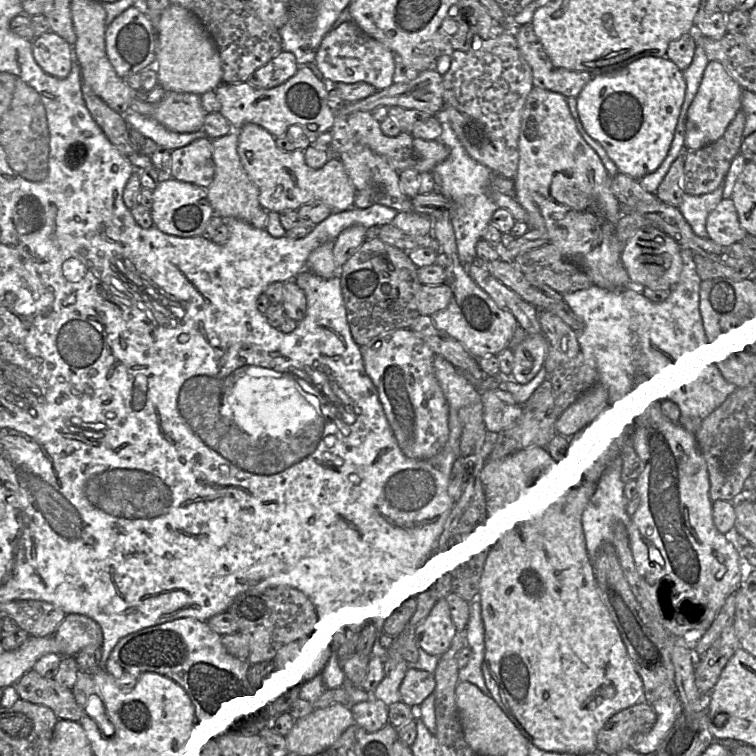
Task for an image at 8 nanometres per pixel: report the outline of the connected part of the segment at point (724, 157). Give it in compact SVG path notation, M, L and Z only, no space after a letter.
M740 109L728 125L725 133L714 143L696 151L684 151L685 164L683 190L685 194L700 196L716 190L724 184L726 175L734 158L740 154L746 117Z

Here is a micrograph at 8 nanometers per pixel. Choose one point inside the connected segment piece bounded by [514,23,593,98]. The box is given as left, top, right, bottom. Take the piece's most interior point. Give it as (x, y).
(569, 83)

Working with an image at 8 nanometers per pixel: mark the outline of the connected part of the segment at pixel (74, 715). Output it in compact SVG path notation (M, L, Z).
M31 670L14 686L21 700L48 707L60 720L81 721L83 710L72 691L58 684L55 679L44 678Z

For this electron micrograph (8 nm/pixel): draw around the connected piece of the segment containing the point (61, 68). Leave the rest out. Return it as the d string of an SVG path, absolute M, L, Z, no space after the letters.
M50 31L32 41L37 64L49 75L66 78L72 68L72 45Z

